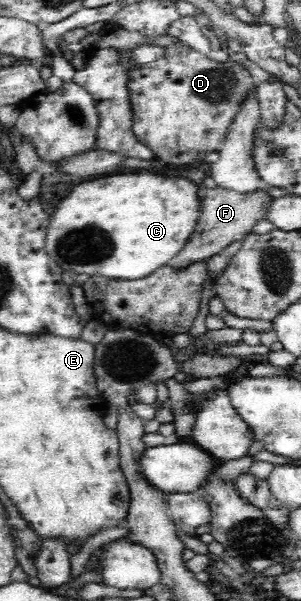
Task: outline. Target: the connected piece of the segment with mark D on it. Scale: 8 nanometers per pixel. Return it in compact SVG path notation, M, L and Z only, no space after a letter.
M183 42L174 43L165 49L162 59L139 64L133 69L133 79L129 81L128 89L134 113L133 132L153 150L157 159L166 163L186 165L192 161L202 162L206 155L221 148L230 125L240 112L241 104L249 95L248 91L257 90L257 83L254 83L254 77L242 63L232 60L218 63Z

